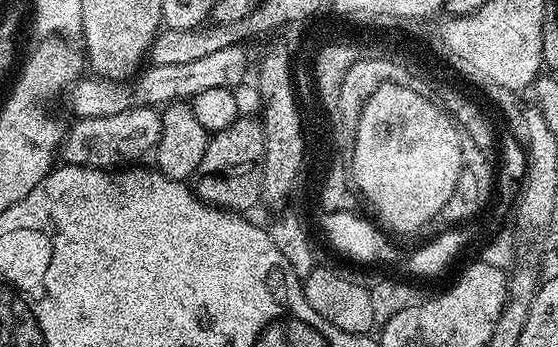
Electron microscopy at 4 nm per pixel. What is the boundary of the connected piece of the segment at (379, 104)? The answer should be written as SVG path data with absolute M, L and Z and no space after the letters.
M388 82L376 88L362 106L355 134L353 184L360 191L361 197L366 197L374 205L375 212L396 233L421 231L428 220L438 218L443 213L448 198L456 188L457 178L463 171L459 131L450 114L441 105L425 99L412 88L400 87L398 84Z

